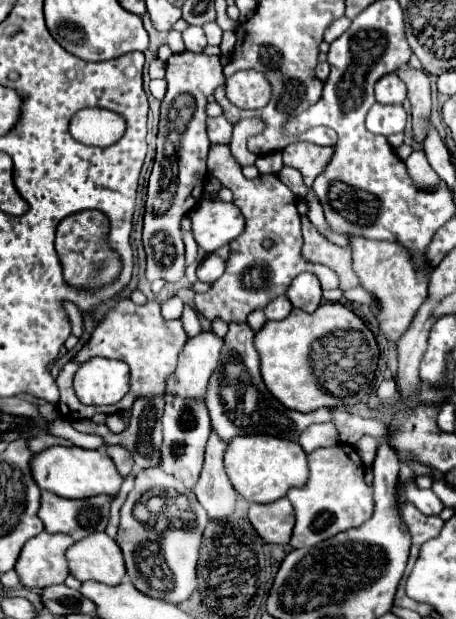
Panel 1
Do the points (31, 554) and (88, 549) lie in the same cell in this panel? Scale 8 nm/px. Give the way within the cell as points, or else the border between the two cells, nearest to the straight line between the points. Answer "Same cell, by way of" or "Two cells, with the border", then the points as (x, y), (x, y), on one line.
Two cells, with the border (69, 574), (69, 567), (67, 564), (65, 554), (66, 551), (75, 542)

